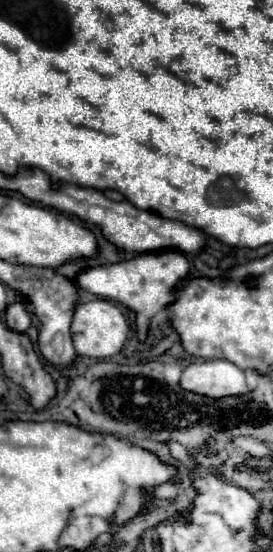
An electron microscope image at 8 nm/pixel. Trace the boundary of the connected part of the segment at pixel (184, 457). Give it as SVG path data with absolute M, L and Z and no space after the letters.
M170 441L168 443L168 447L170 447L170 451L172 451L172 455L180 461L180 463L184 463L184 465L190 465L192 463L192 459L190 459L190 455L188 455L188 451L180 445L180 443L174 443L174 441Z

